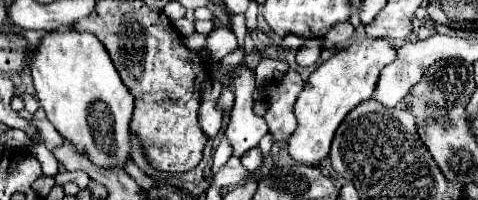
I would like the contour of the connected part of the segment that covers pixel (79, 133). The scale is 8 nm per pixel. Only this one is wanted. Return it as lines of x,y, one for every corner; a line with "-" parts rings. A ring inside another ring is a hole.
52,31
46,33
34,51
30,59
30,73
36,89
36,97
40,105
46,111
48,121
56,127
56,131
70,143
76,145
76,149
82,153
86,151
90,161
98,167
122,167
130,153
130,133
128,123
134,109
134,97
120,81
120,75
116,73
116,67
112,65
112,59
104,45
96,39
92,33
84,31

